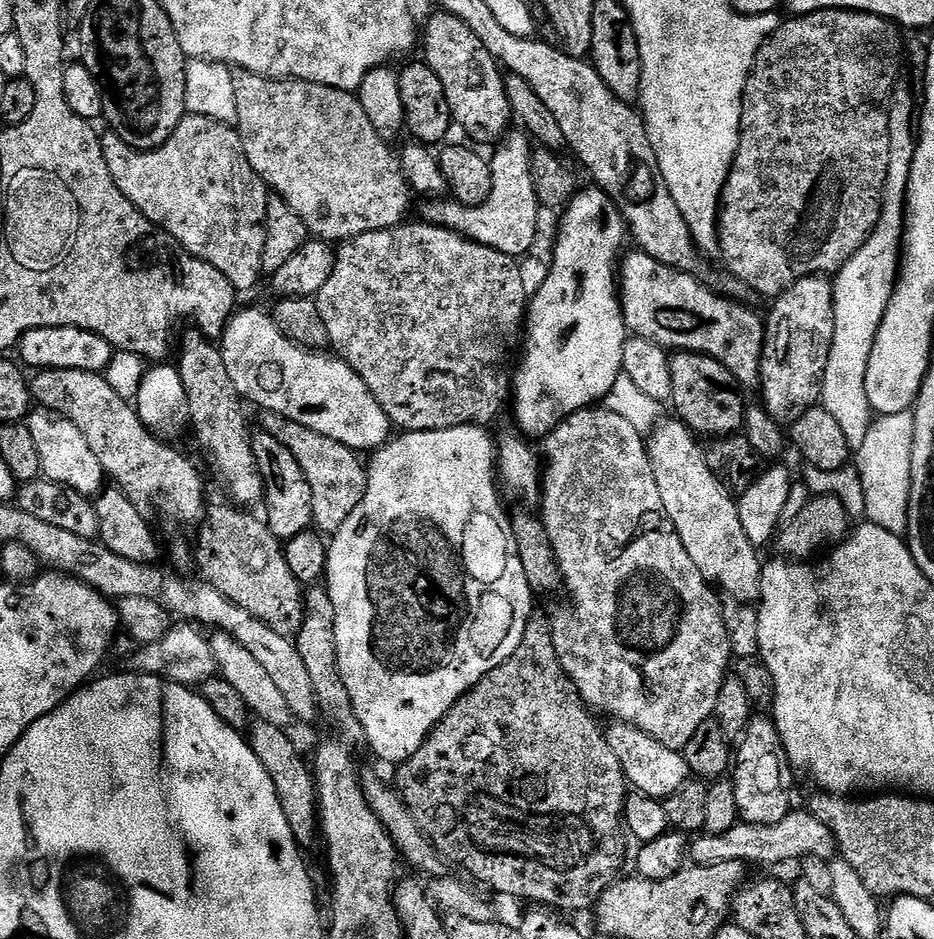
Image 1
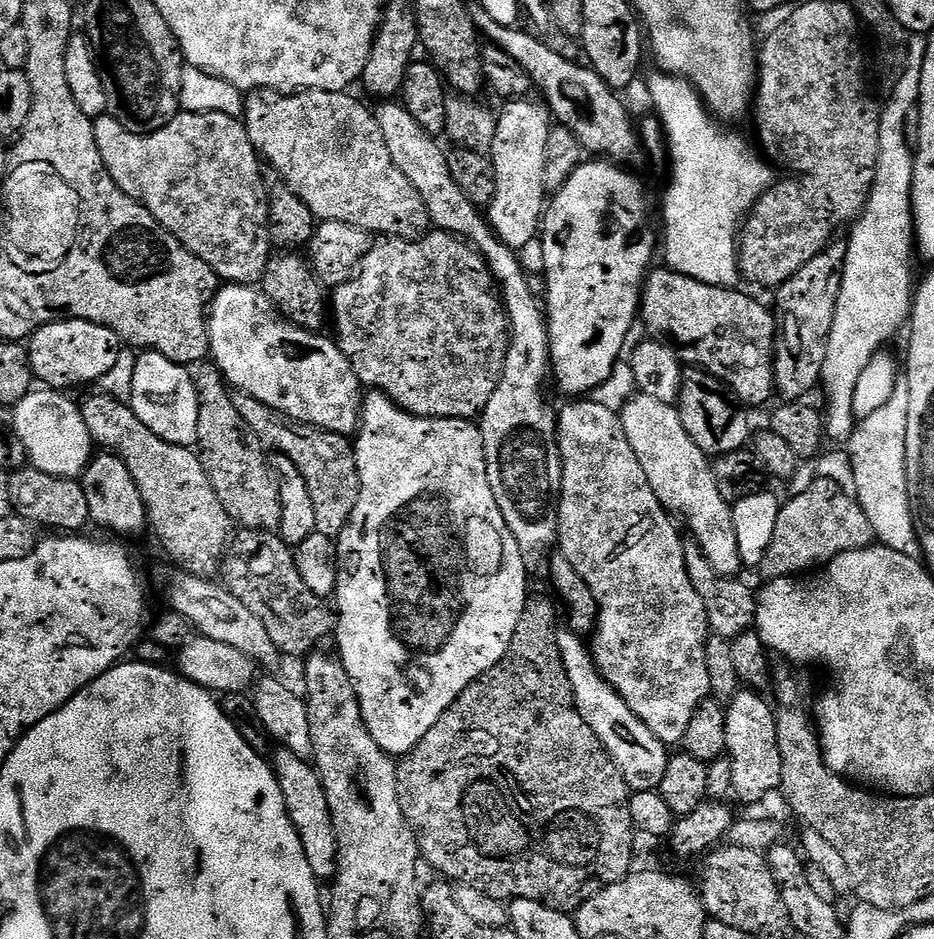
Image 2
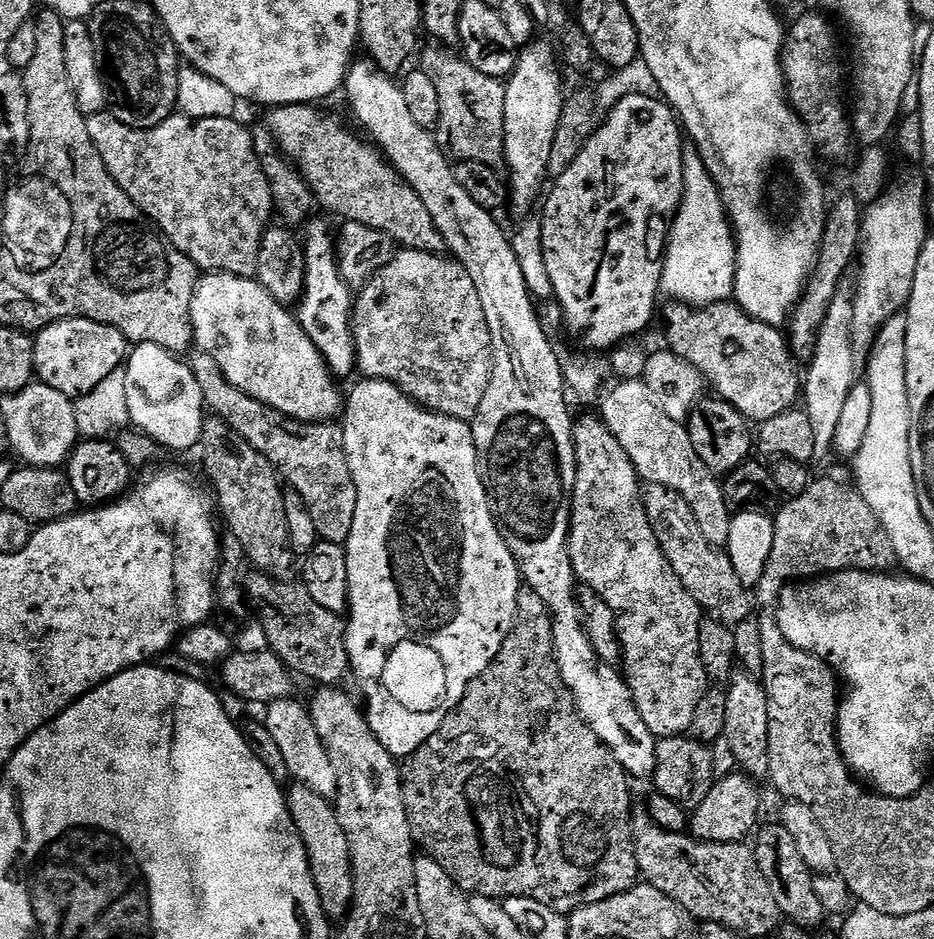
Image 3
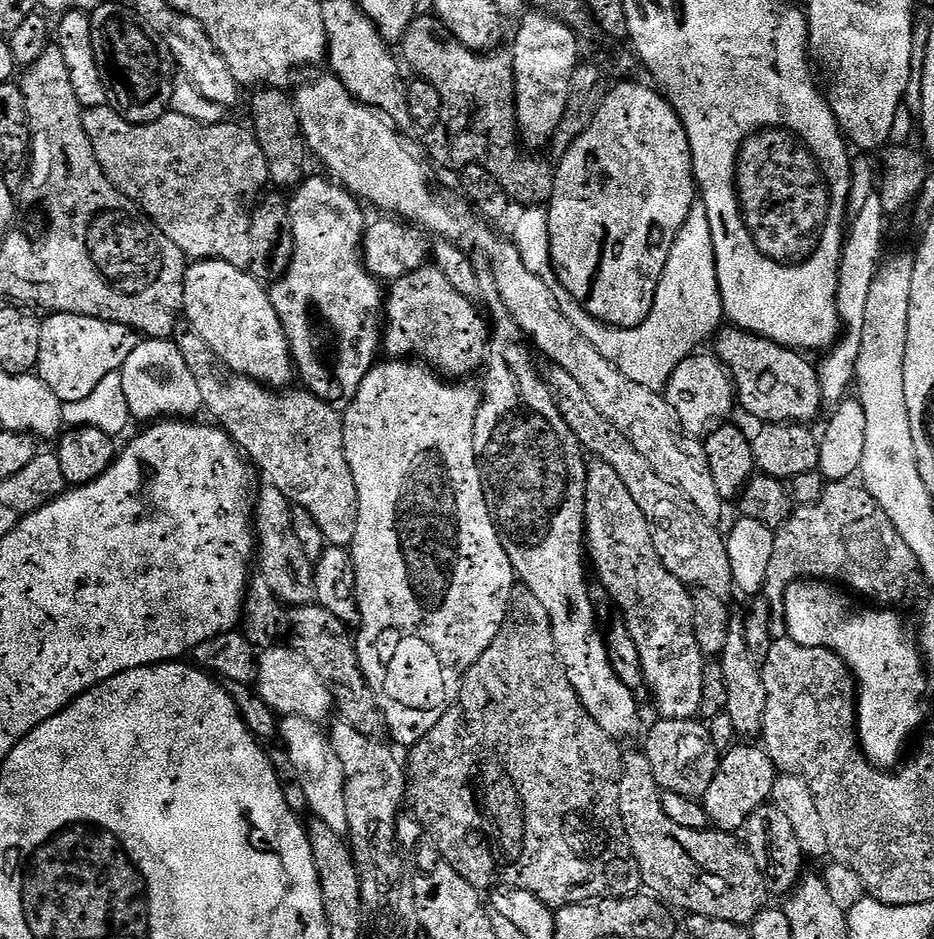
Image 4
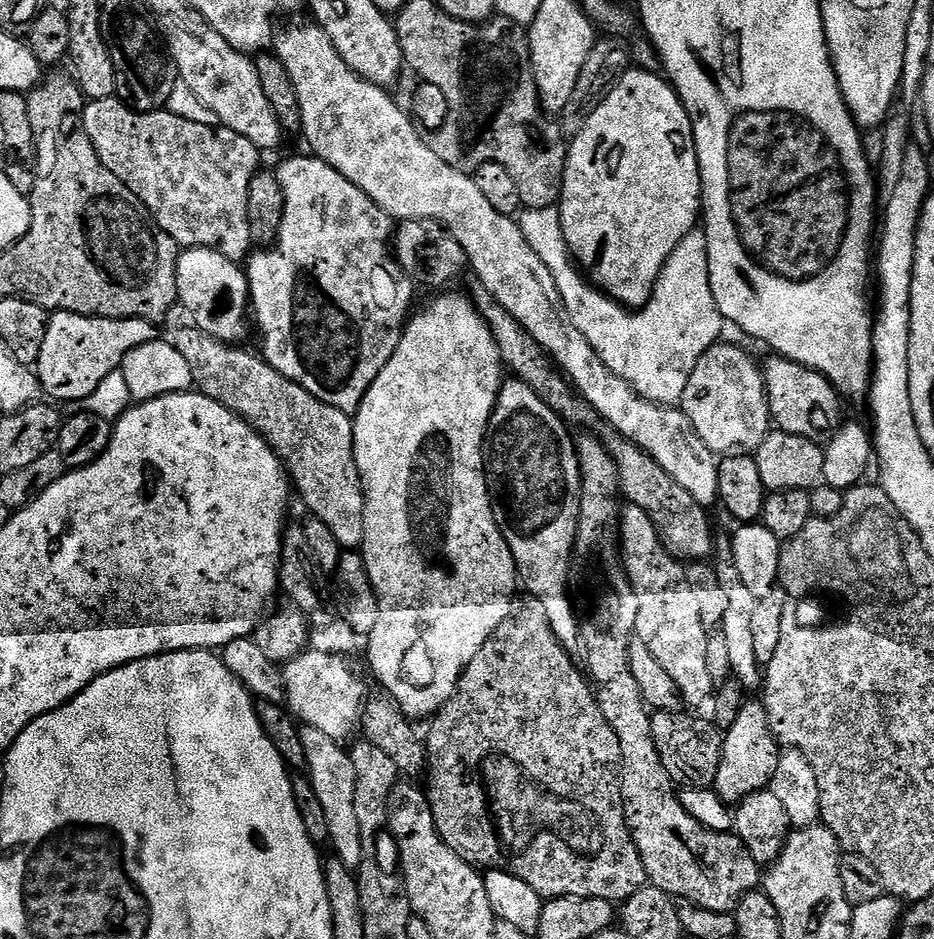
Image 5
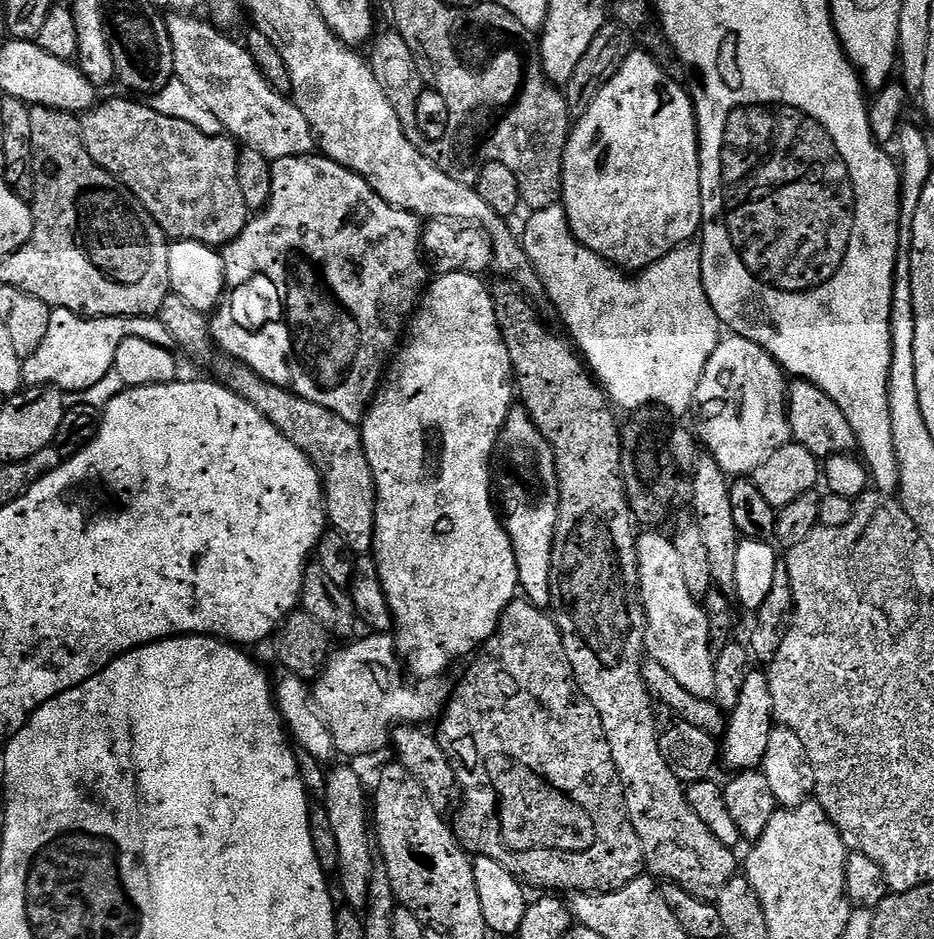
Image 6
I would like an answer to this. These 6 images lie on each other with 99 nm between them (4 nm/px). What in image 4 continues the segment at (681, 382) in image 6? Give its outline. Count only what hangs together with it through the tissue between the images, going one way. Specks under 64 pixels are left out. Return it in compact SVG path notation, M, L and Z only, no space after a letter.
M703 202L693 204L682 230L678 230L678 238L674 238L674 246L670 250L670 258L666 262L666 270L658 282L658 290L654 298L654 306L646 318L637 328L614 328L610 324L603 324L600 320L594 319L575 298L560 287L560 279L556 276L556 271L552 265L552 255L550 254L550 238L548 237L548 213L543 207L528 206L516 220L516 225L512 228L510 239L512 244L522 256L522 263L530 274L536 274L538 278L555 290L556 301L560 307L560 312L570 318L574 330L606 358L606 362L613 364L619 372L626 374L630 382L638 382L638 386L646 386L662 390L668 385L670 374L678 370L678 362L682 362L686 357L693 355L696 348L704 339L715 337L722 321L725 319L722 298L720 297L720 287L716 277L716 255L714 254L714 238L710 234L710 218L706 218L706 206Z

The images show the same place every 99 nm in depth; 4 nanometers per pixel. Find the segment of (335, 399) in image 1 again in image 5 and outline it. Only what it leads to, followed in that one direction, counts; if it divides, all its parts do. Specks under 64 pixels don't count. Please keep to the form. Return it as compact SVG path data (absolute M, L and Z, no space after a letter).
M189 248L180 253L176 277L179 303L184 305L196 327L225 344L236 346L244 342L248 328L250 332L250 320L246 315L250 308L250 285L245 269L237 261L209 248Z

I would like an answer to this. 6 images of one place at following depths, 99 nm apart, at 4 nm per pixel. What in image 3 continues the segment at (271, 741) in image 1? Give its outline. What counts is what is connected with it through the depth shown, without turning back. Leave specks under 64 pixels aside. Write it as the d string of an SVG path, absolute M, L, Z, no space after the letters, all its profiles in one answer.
M293 783L292 789L287 789L286 799L288 801L288 813L298 830L298 834L304 843L304 849L308 855L310 874L314 878L314 886L318 890L318 902L322 902L324 916L329 922L343 921L344 917L352 910L352 899L354 898L354 870L350 858L350 842L346 842L346 830L342 830L342 822L338 822L333 801L322 794L314 794L305 784Z

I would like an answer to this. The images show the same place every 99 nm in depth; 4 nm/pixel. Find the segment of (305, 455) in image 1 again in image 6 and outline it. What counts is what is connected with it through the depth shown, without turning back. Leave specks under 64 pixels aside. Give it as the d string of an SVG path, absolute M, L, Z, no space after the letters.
M170 294L166 302L162 302L158 319L162 326L166 326L166 330L170 330L170 338L174 338L179 351L184 351L190 359L200 364L212 364L211 375L219 383L250 402L250 406L257 408L277 430L290 438L290 442L294 442L294 446L298 446L298 450L311 458L324 483L331 527L348 539L353 552L371 553L376 543L376 483L364 453L361 429L346 422L346 418L326 410L326 406L306 402L306 398L266 382L242 361L218 354L210 331L209 317L194 310L194 306L189 306L187 302L182 302L180 296Z

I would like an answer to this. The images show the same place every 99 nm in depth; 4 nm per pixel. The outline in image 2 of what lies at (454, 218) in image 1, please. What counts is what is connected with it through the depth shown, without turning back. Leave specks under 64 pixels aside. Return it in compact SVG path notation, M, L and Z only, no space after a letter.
M532 98L507 101L503 105L504 109L499 109L496 117L496 135L502 138L502 144L504 140L504 152L491 157L491 162L496 167L496 189L494 198L488 203L486 219L488 225L496 232L496 237L513 250L522 249L528 242L539 237L546 211L542 170L546 163L546 138L550 131L550 113L543 103L535 104L534 101L535 99Z

